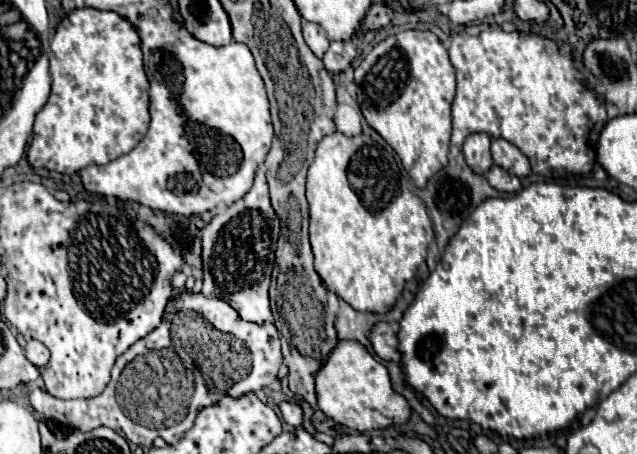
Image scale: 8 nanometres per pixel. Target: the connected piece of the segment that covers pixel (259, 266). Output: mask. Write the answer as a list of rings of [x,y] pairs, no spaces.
[[[259,166],[255,172],[253,188],[225,212],[215,214],[213,220],[203,228],[203,294],[227,300],[237,314],[255,324],[273,320],[269,308],[269,280],[273,270],[273,258],[279,236],[279,218],[271,208],[269,190],[265,180],[265,168]]]

